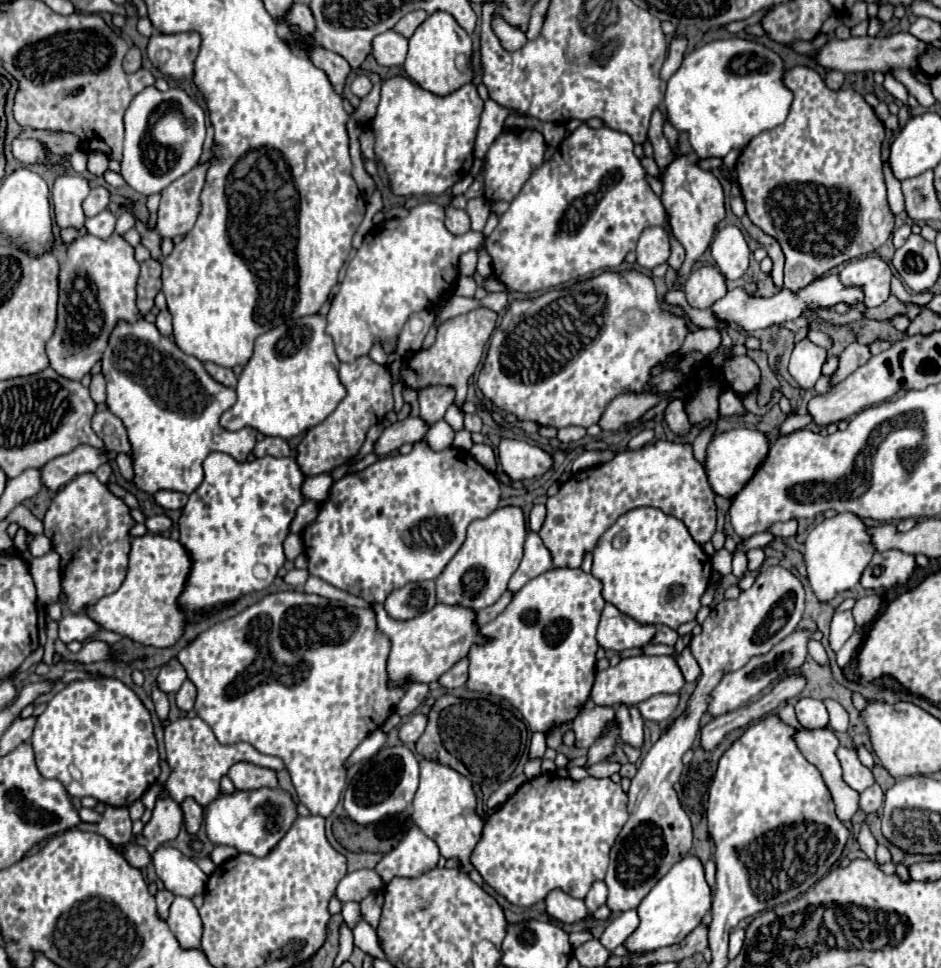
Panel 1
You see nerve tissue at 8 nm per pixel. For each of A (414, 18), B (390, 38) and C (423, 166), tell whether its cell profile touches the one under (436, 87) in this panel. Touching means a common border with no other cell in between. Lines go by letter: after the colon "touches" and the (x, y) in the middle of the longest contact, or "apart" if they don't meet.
A: touches (419, 26)
B: touches (407, 51)
C: touches (432, 92)

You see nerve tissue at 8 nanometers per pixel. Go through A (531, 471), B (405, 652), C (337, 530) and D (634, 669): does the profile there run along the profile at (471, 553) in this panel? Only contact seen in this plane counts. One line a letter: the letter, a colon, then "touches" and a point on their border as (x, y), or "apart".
A: apart
B: touches (457, 604)
C: touches (464, 540)
D: apart

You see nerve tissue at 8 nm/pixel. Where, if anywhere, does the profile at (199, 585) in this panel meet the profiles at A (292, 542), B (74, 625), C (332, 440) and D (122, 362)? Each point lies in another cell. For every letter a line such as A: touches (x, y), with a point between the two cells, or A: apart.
A: touches (283, 549)
B: apart
C: touches (299, 467)
D: touches (207, 457)

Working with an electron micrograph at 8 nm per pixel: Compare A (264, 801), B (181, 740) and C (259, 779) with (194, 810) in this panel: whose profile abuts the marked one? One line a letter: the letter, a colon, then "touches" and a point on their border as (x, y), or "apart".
A: touches (204, 815)
B: touches (193, 799)
C: apart

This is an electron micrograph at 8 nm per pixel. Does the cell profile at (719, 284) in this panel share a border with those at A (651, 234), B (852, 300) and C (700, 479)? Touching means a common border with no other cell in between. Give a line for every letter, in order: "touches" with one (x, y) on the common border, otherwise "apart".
A: apart
B: touches (720, 298)
C: apart

